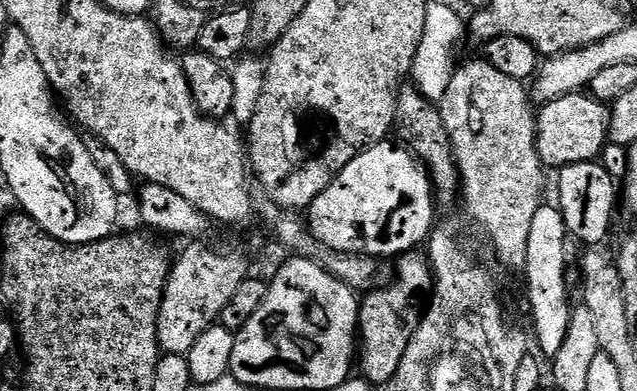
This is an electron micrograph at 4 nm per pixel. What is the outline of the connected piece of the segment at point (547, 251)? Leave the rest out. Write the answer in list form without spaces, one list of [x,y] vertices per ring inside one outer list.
[[[543,203],[535,211],[534,220],[531,221],[530,236],[528,238],[527,257],[523,264],[523,272],[527,275],[527,289],[529,291],[529,301],[531,303],[531,313],[533,315],[533,325],[539,341],[539,345],[546,356],[557,355],[559,348],[563,345],[563,340],[567,335],[567,325],[570,324],[572,315],[571,302],[567,295],[567,247],[566,241],[569,241],[569,234],[566,229],[566,222],[560,208],[551,203]]]

